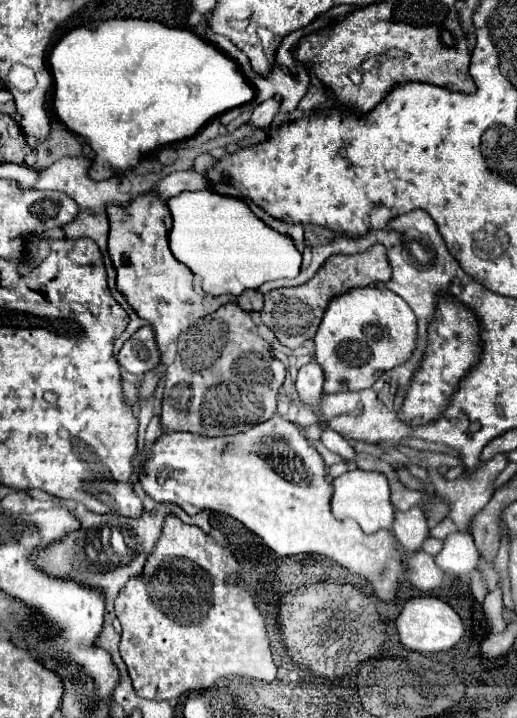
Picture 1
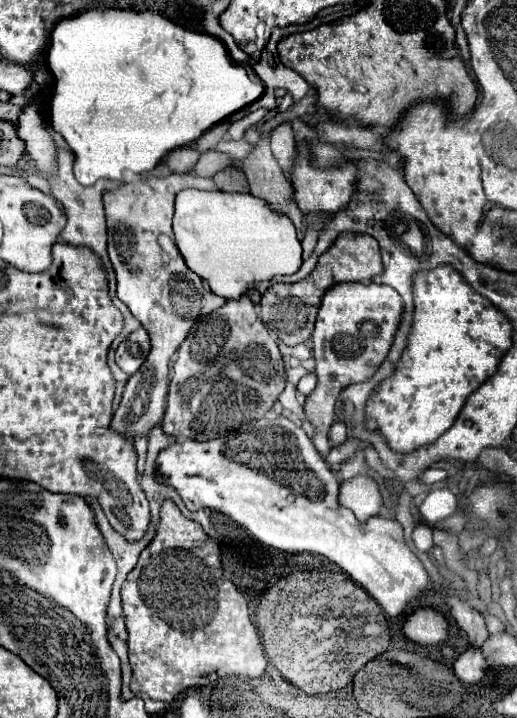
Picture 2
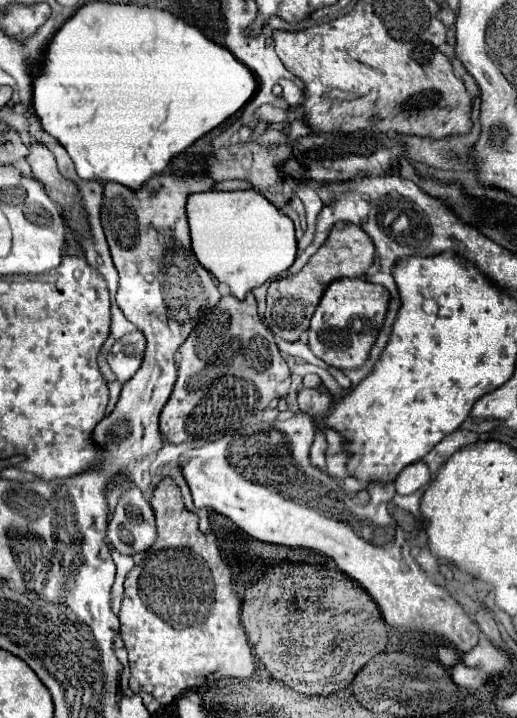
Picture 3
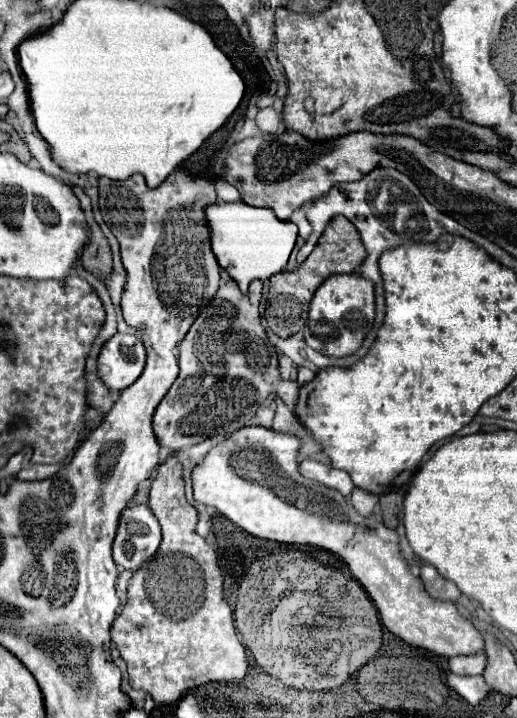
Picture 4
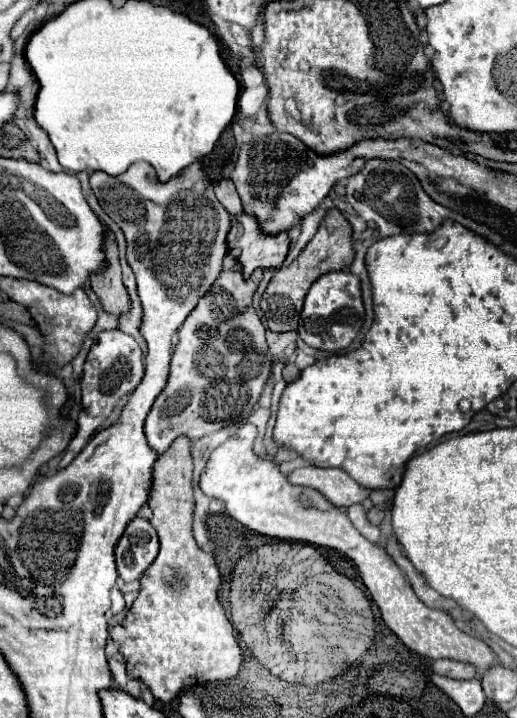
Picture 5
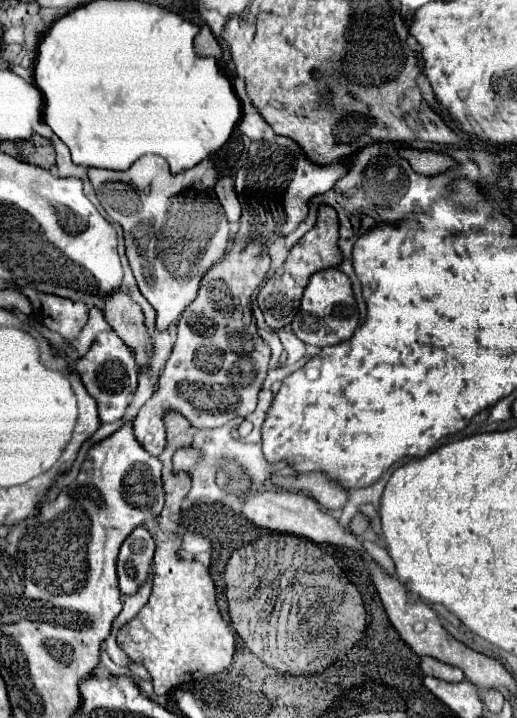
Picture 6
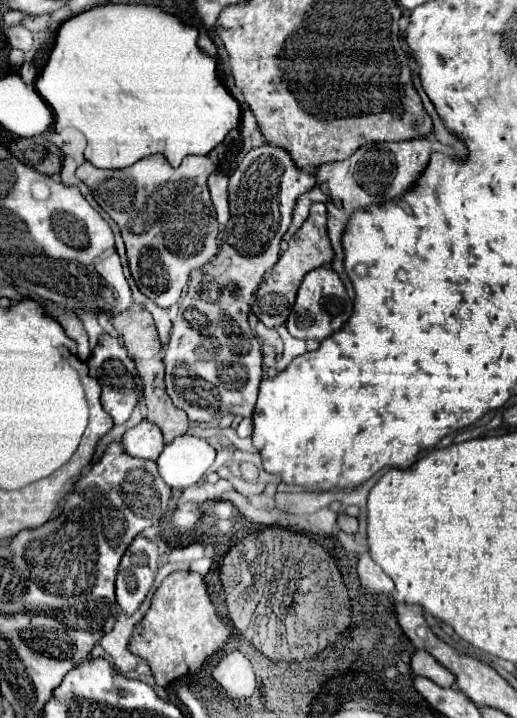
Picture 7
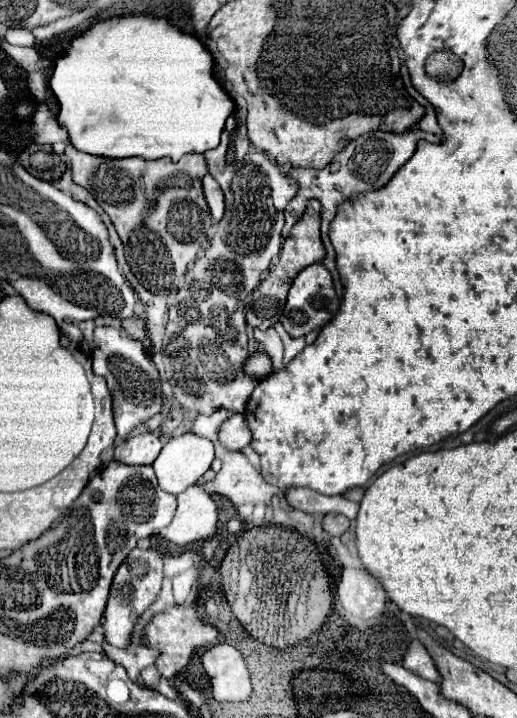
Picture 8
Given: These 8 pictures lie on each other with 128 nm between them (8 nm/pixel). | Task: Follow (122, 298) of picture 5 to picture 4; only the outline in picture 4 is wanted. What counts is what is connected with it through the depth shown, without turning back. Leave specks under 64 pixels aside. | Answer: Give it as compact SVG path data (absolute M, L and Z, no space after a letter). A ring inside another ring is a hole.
M74 188L78 200L80 200L80 206L82 210L86 212L86 220L92 228L90 232L90 242L88 246L84 248L80 260L82 260L82 266L86 268L86 272L94 274L100 282L106 282L106 278L112 274L112 252L110 252L110 244L106 240L106 236L102 234L100 226L96 224L94 216L92 216L92 208L90 208L90 198L80 190L80 188Z

